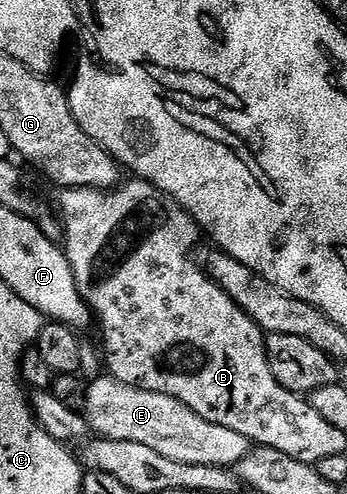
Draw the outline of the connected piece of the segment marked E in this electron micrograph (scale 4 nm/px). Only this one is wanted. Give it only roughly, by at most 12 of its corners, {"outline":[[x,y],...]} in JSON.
{"outline":[[88,382],[97,437],[227,469],[251,448],[179,399]]}

